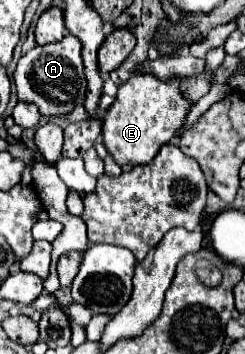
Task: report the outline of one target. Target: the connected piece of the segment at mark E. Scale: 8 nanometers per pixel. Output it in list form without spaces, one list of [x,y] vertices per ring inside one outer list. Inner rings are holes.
[[[140,74],[132,76],[118,88],[114,104],[102,118],[102,134],[108,154],[114,156],[114,160],[120,166],[148,164],[154,160],[154,156],[160,152],[164,144],[176,142],[192,108],[192,102],[184,96],[180,84],[182,78],[160,80],[150,74]]]

